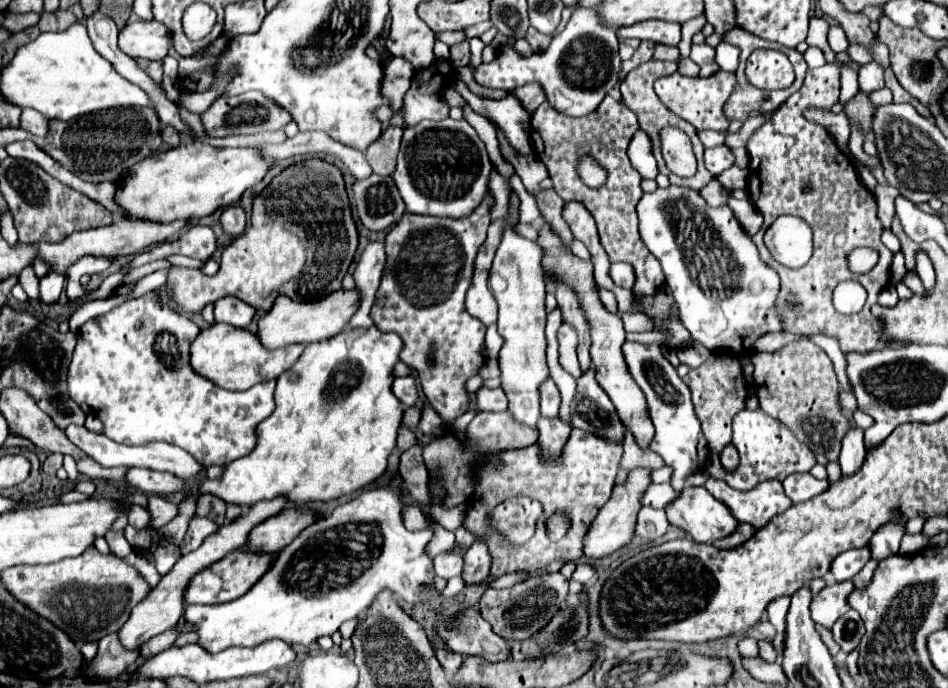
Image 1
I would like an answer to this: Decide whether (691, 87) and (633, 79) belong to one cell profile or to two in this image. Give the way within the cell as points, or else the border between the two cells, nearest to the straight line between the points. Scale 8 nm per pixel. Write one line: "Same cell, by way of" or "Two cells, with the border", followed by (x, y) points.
Two cells, with the border (678, 71), (670, 76), (659, 78), (654, 83), (654, 89), (659, 100), (671, 112), (688, 120), (690, 125), (693, 125), (698, 131)

